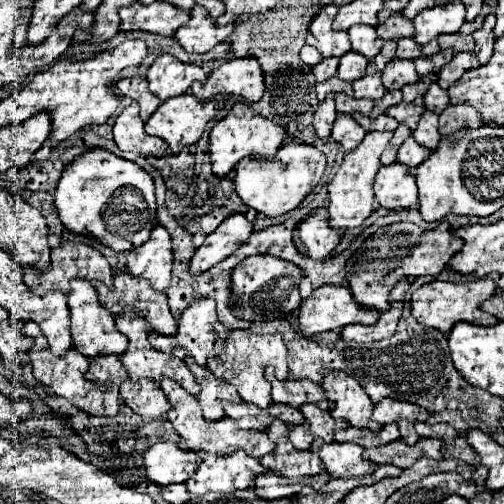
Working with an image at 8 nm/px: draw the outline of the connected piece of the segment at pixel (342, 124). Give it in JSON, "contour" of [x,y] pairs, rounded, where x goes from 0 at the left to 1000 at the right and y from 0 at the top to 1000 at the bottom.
{"contour":[[[673,228],[669,244],[661,248],[657,276],[665,276],[673,288],[681,288],[685,304],[700,300],[724,272],[724,256],[700,240],[696,228]]]}

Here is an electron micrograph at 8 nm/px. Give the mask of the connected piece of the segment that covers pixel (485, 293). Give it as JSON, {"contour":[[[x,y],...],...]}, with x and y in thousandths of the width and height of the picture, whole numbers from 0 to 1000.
{"contour":[[[970,550],[958,554],[942,554],[931,562],[883,562],[883,558],[859,558],[847,562],[839,569],[831,569],[819,585],[815,585],[815,625],[823,629],[823,637],[831,637],[843,649],[859,649],[871,653],[875,661],[891,661],[895,649],[907,637],[927,637],[938,645],[982,645],[986,633],[978,633],[978,625],[958,621],[950,613],[950,601],[970,593],[982,581],[982,562]]]}

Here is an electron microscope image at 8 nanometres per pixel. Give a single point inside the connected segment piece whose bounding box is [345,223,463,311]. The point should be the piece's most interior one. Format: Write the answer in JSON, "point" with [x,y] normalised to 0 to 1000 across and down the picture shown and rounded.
{"point":[786,500]}

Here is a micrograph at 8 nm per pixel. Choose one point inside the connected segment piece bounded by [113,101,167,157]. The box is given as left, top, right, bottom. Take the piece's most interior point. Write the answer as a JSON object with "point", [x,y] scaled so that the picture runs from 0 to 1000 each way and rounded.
{"point":[254,262]}

